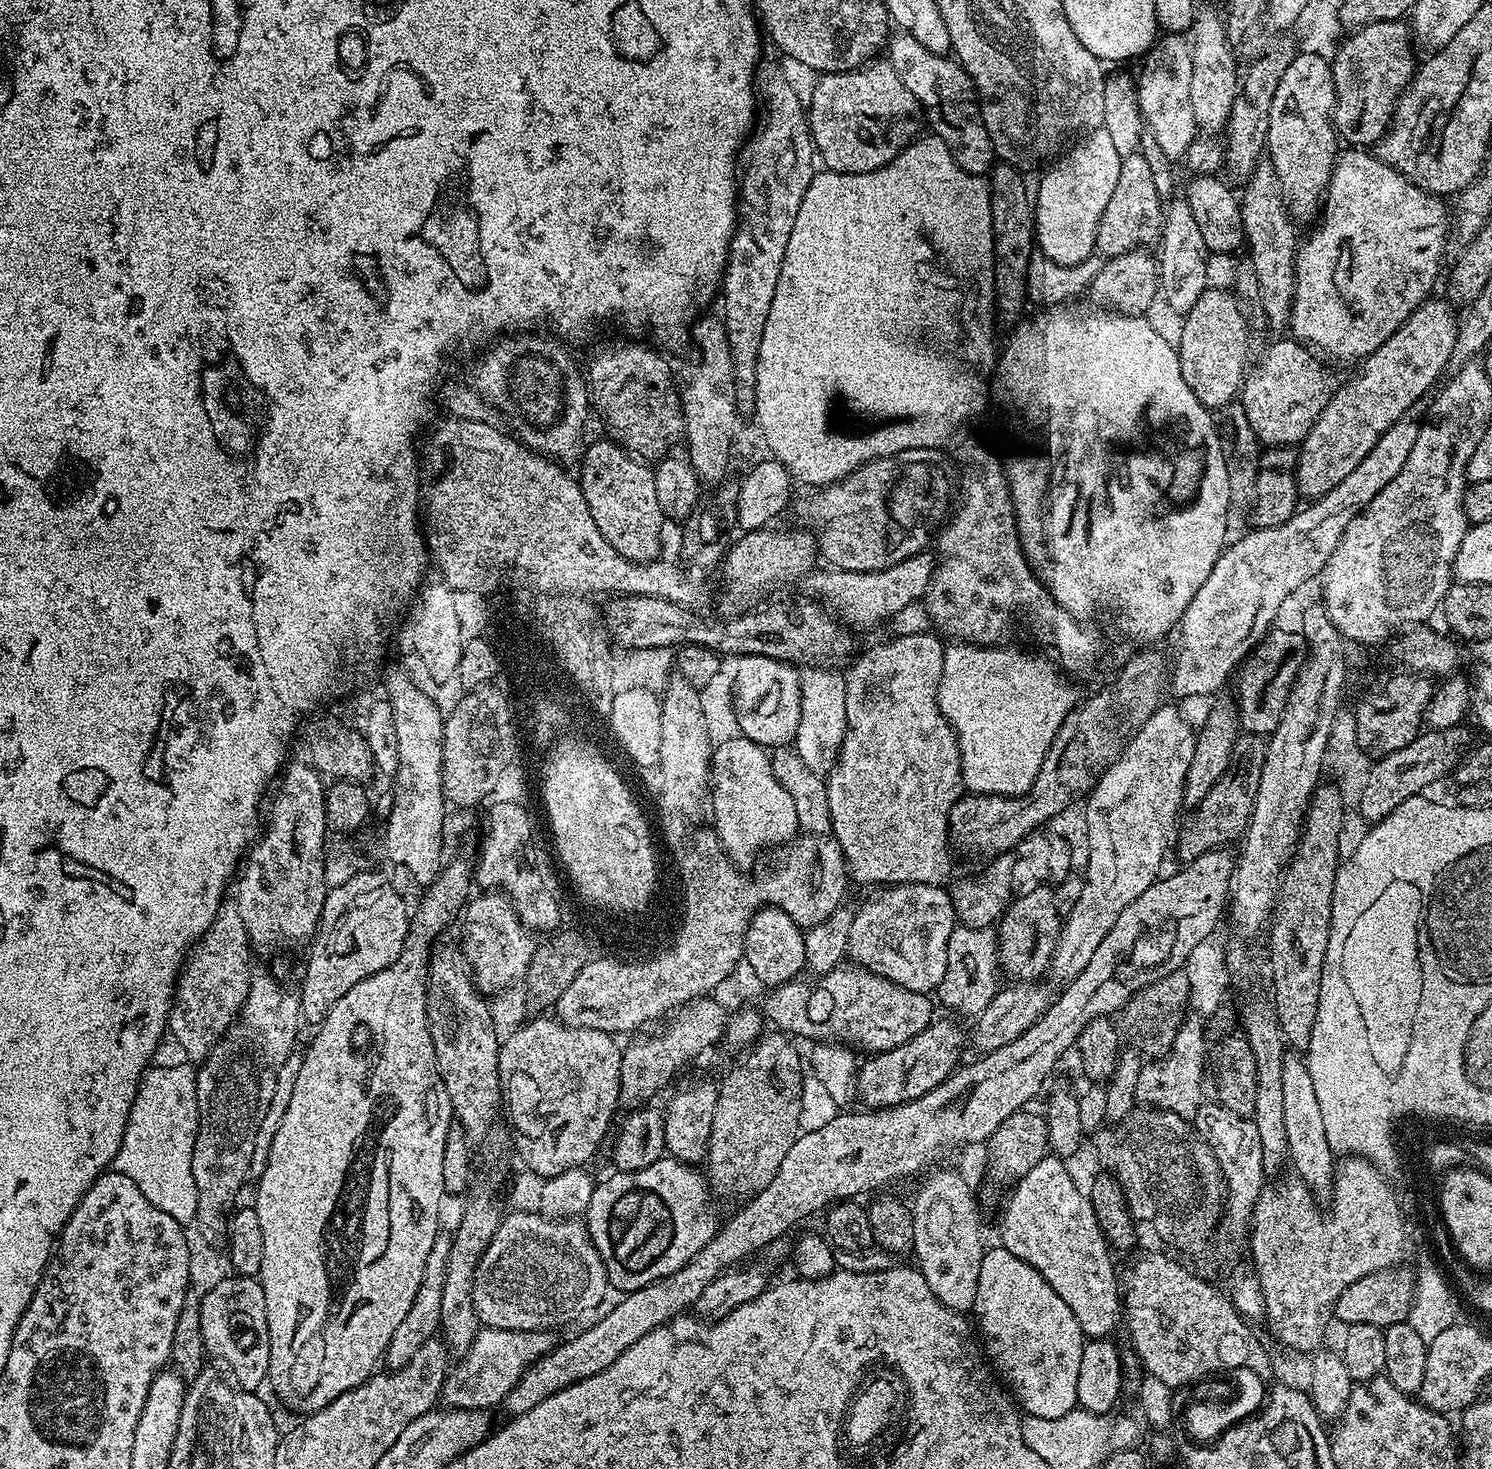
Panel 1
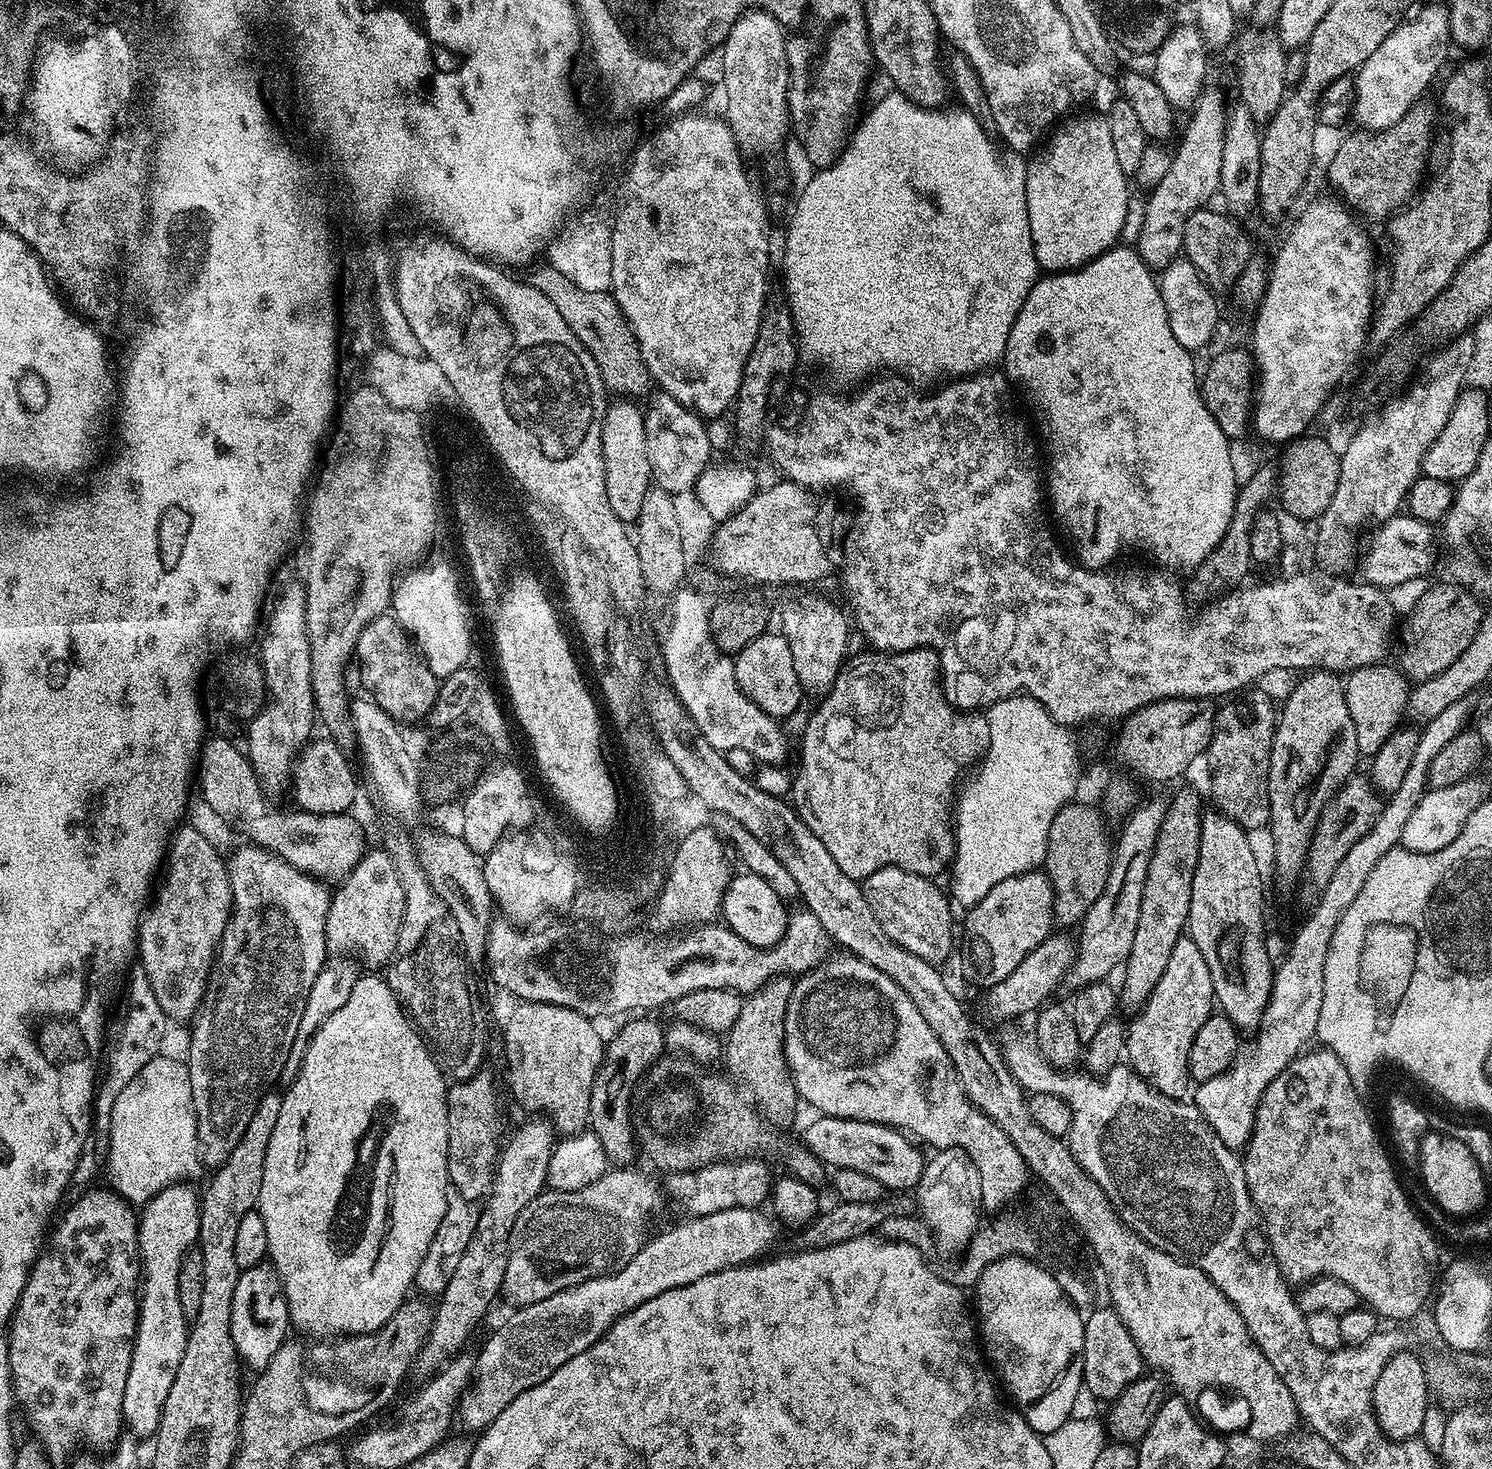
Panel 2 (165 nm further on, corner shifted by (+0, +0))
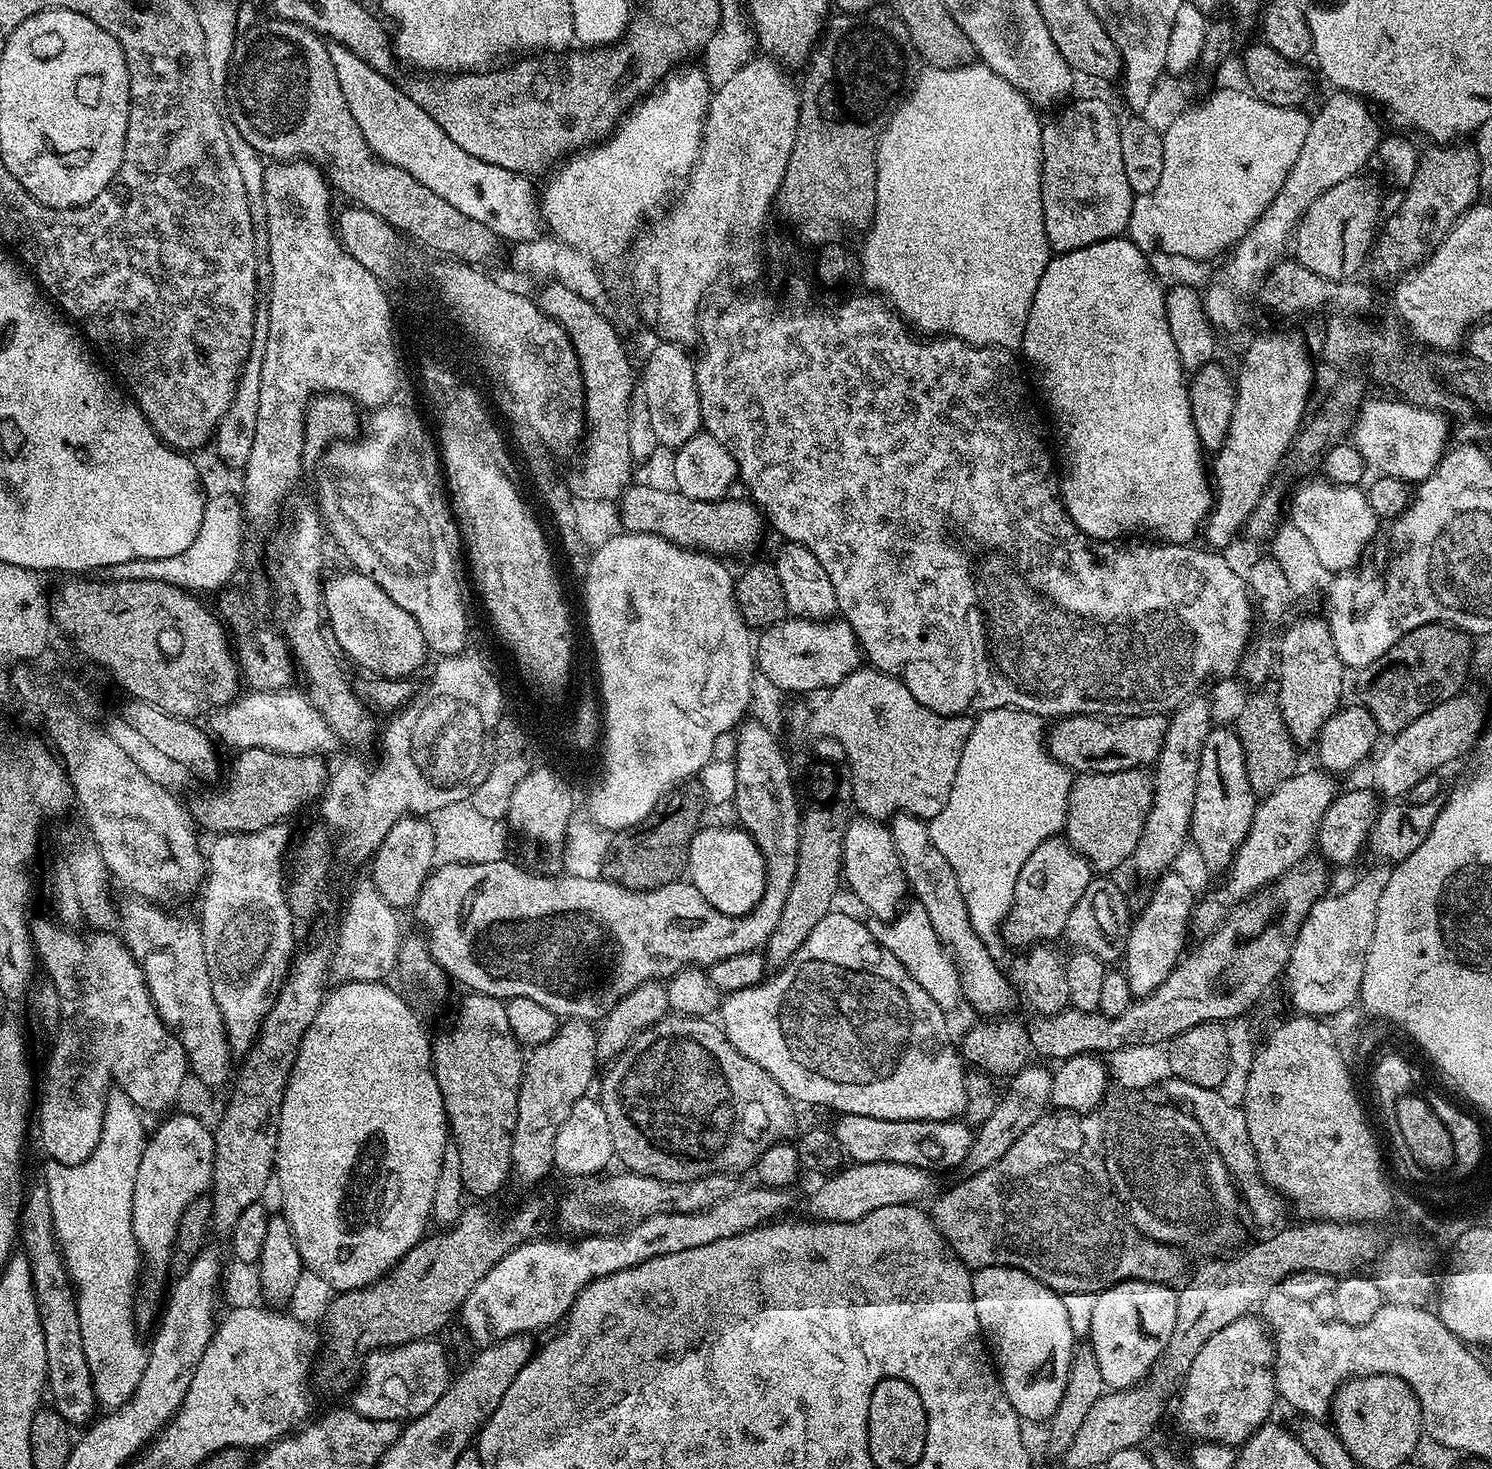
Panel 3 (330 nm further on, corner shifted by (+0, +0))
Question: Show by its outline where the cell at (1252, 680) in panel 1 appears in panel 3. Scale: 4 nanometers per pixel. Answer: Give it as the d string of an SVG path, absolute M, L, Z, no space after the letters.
M1144 712L1140 716L1108 718L1102 716L1065 716L1047 729L1048 752L1073 773L1121 772L1141 766L1155 765L1166 738L1168 716Z

